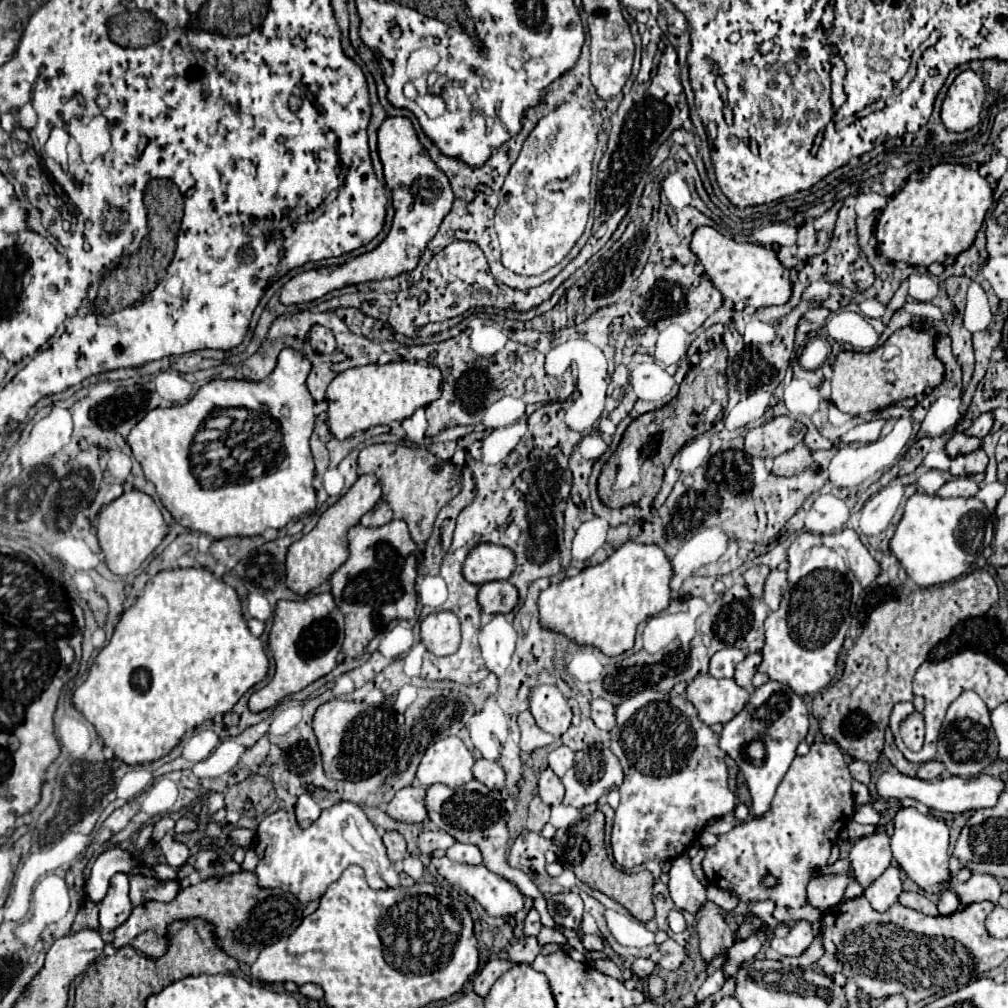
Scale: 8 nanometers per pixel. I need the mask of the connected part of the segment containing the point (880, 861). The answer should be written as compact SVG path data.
M876 830L874 834L856 840L848 860L850 860L852 868L854 868L856 880L866 888L892 862L890 836L886 832L882 832L882 830Z

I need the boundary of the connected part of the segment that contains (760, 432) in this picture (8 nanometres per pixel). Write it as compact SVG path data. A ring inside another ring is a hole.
M776 416L746 434L744 450L754 458L776 458L802 442L804 434L806 426L800 420L792 416Z

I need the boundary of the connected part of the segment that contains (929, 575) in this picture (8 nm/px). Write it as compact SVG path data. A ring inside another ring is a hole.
M914 494L890 540L890 550L918 586L950 582L968 572L978 552L994 538L994 516L978 498L940 498Z

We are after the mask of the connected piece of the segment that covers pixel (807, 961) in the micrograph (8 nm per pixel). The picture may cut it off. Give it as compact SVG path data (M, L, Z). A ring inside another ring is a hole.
M817 920L812 924L814 932L814 940L808 949L799 957L785 957L782 962L792 968L807 967L816 962L823 954L824 948L821 939L821 920Z

